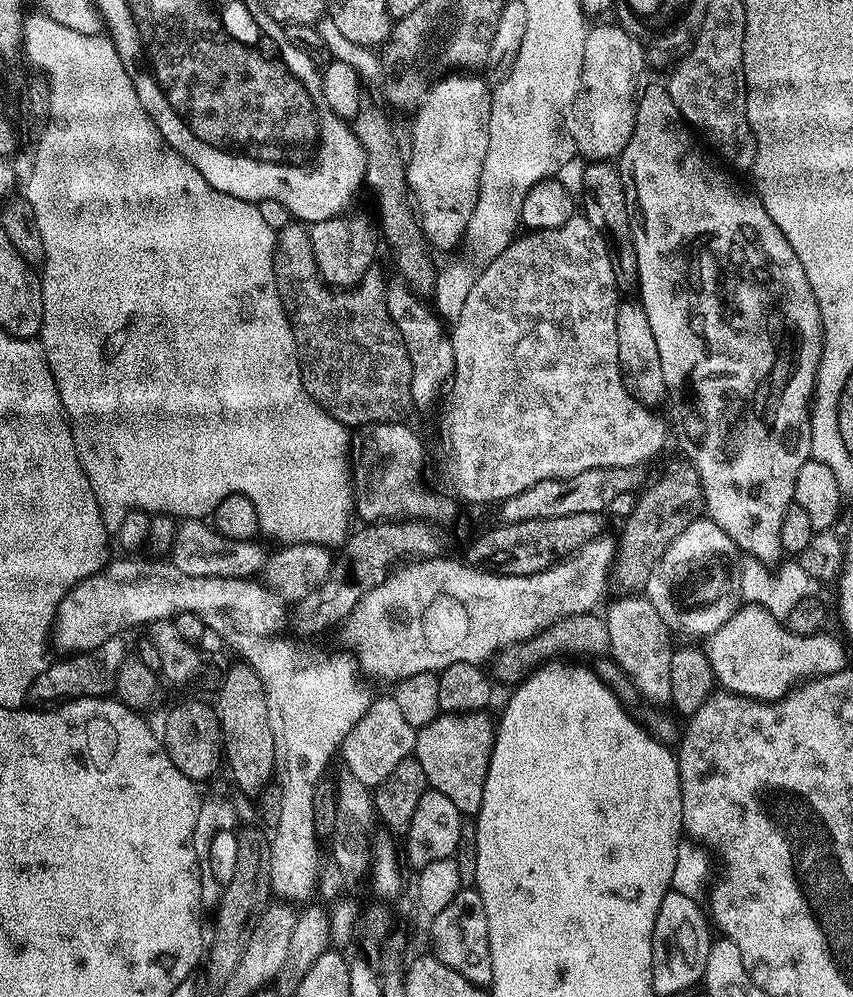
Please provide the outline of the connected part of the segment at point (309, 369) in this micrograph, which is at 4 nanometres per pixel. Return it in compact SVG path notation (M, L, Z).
M296 222L278 232L274 270L284 309L288 319L292 321L296 353L300 359L300 373L308 397L345 426L399 424L407 421L408 411L413 411L414 408L412 367L404 339L400 337L400 331L394 326L386 308L385 277L380 277L376 270L370 270L356 287L333 290L325 284L316 270L309 229Z

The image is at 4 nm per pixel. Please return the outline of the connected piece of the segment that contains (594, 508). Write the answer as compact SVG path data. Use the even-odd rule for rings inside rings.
M595 467L594 470L584 470L581 474L572 475L568 479L543 479L542 482L535 483L534 486L528 487L526 490L524 490L520 494L512 495L510 499L506 499L501 503L500 512L503 517L501 519L508 524L513 524L514 522L520 522L520 521L532 521L532 520L538 520L540 518L556 518L556 517L565 517L568 514L584 514L584 513L594 513L596 515L604 513L603 511L607 508L607 510L617 503L618 498L629 495L630 493L633 493L634 491L637 491L639 489L639 473L637 471L634 471L630 468L624 468L624 467Z

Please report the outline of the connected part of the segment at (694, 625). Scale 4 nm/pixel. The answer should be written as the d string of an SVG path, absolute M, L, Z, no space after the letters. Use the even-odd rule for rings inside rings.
M707 518L695 520L670 542L670 550L654 566L646 585L646 599L658 610L658 618L669 632L709 638L742 604L741 563L739 546L722 526Z

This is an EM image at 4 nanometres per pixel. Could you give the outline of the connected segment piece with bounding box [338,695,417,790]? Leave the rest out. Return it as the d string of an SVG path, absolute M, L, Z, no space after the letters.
M377 695L366 714L362 714L350 734L346 734L344 743L338 749L339 755L344 755L343 767L368 789L374 790L379 784L386 782L387 776L392 773L394 766L398 766L398 762L415 753L416 734L417 729L406 722L396 699L391 695Z

